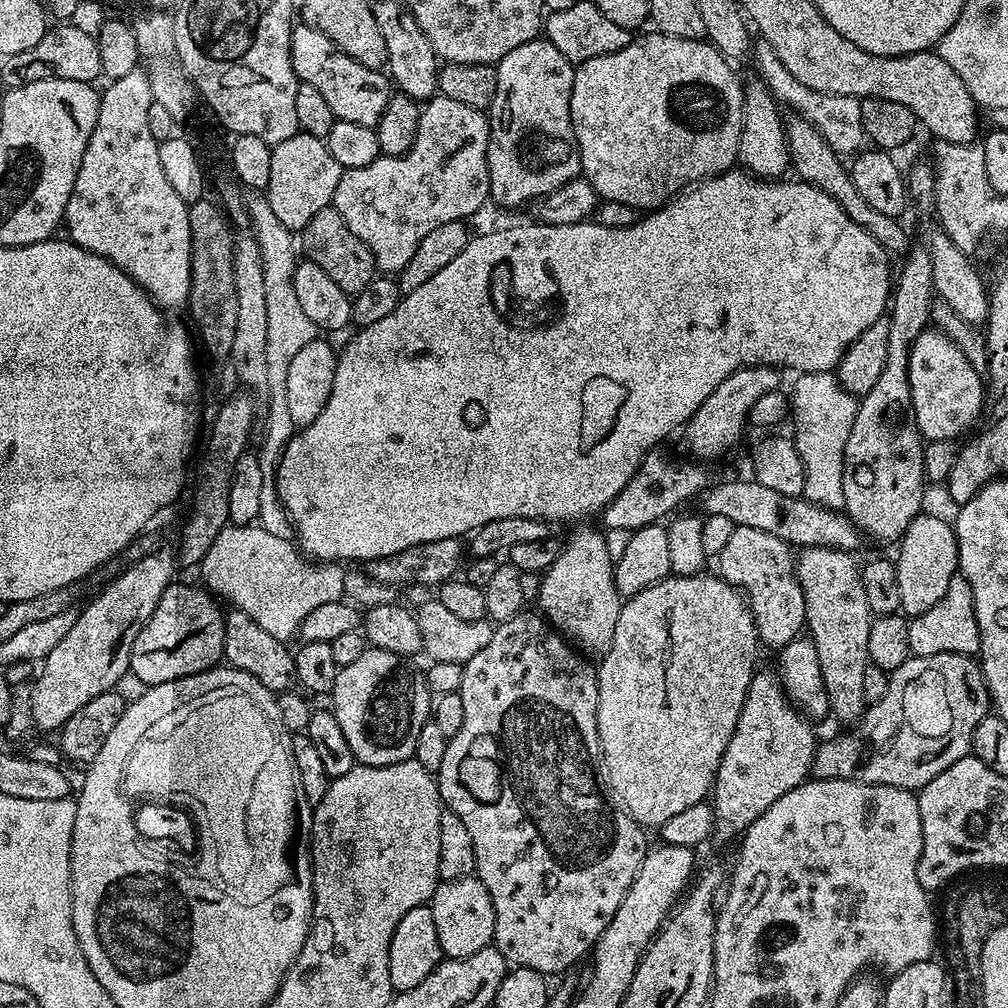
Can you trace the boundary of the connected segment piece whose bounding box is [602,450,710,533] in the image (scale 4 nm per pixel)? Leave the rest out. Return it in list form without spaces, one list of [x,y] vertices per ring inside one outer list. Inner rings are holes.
[[[664,450],[648,452],[630,482],[626,482],[623,490],[604,507],[602,519],[605,529],[630,530],[633,533],[639,528],[659,524],[665,519],[663,516],[671,517],[679,504],[684,504],[687,500],[695,501],[709,487],[710,479],[708,480],[708,472],[704,469],[707,467],[703,463],[687,458],[679,464],[674,457],[660,451]]]

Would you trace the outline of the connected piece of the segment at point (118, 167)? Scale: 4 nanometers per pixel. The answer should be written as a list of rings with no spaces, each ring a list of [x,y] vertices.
[[[143,67],[130,70],[126,78],[118,78],[107,85],[108,89],[100,92],[100,113],[98,122],[94,126],[94,134],[90,134],[86,154],[82,154],[82,166],[78,166],[78,178],[74,178],[74,190],[70,194],[70,202],[66,202],[66,210],[62,221],[63,227],[68,227],[67,239],[73,244],[82,246],[82,250],[90,250],[94,254],[106,257],[112,264],[117,264],[127,276],[129,276],[139,288],[153,300],[162,310],[168,308],[183,309],[188,302],[190,294],[190,282],[192,281],[192,243],[190,242],[190,218],[188,217],[188,203],[182,198],[178,198],[170,181],[166,179],[166,173],[162,170],[162,162],[158,162],[158,146],[160,141],[150,134],[150,125],[147,120],[147,112],[154,102],[151,94],[150,78]]]

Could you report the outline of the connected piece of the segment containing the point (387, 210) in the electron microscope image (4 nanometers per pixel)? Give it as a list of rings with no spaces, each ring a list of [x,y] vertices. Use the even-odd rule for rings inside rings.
[[[435,95],[420,109],[418,134],[414,146],[405,156],[381,155],[370,166],[345,168],[338,178],[331,207],[342,214],[346,226],[366,242],[374,254],[377,269],[384,274],[399,274],[414,258],[418,242],[438,226],[455,220],[467,221],[484,203],[490,200],[490,174],[488,173],[488,118],[481,109],[454,102],[454,98]]]

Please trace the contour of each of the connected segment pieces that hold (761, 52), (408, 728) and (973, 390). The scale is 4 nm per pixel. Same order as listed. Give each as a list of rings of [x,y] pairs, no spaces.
[[[757,39],[754,44],[754,57],[756,56],[756,68],[759,79],[772,91],[777,104],[785,109],[791,110],[795,115],[801,116],[804,120],[809,120],[817,130],[830,142],[830,146],[841,158],[851,158],[865,147],[866,137],[862,126],[862,106],[855,96],[843,96],[842,94],[826,94],[818,90],[810,90],[810,86],[802,86],[786,66],[782,66],[782,61],[778,59],[778,54],[774,54],[774,46],[770,42]]]
[[[369,646],[362,658],[340,669],[330,693],[330,711],[338,718],[338,726],[342,726],[342,734],[346,734],[346,742],[350,742],[350,750],[359,763],[386,766],[415,757],[418,734],[430,719],[434,707],[434,693],[428,689],[425,673],[421,669],[419,672],[412,663],[411,659],[394,654],[390,650]]]
[[[925,330],[910,350],[912,419],[925,441],[956,440],[972,424],[972,412],[984,404],[986,384],[982,374],[966,362],[966,354],[946,334]]]

